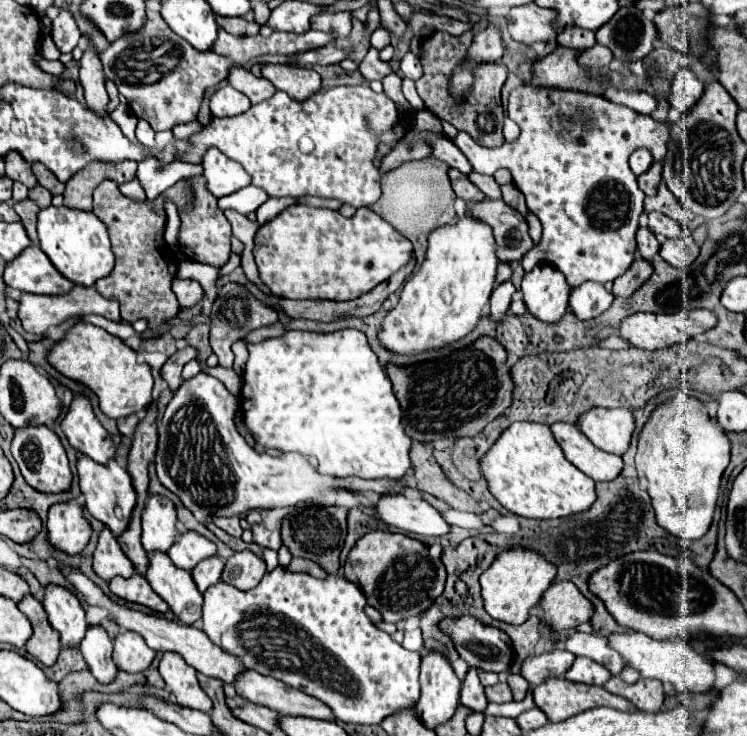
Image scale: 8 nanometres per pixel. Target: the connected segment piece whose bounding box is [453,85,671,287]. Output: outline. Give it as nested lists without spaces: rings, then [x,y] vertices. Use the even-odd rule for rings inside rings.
[[[531,85],[511,91],[507,115],[521,129],[519,139],[513,143],[487,149],[463,131],[457,131],[453,141],[479,173],[493,175],[497,169],[507,167],[515,187],[525,195],[527,207],[539,217],[543,235],[541,241],[523,255],[523,269],[531,271],[539,263],[551,263],[563,271],[571,287],[587,279],[597,283],[615,281],[635,259],[635,231],[645,199],[627,159],[639,147],[649,147],[654,161],[662,161],[667,155],[667,143],[671,141],[671,123],[655,121],[651,115],[637,113],[599,95]],[[573,107],[589,115],[611,115],[611,119],[593,131],[585,131],[583,137],[577,139],[585,143],[575,143],[563,139],[559,129],[549,123],[551,115],[569,115]]]

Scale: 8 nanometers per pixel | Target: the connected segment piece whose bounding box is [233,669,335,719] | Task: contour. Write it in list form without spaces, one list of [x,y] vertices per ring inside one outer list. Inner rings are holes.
[[[245,669],[239,679],[235,679],[235,691],[237,695],[243,695],[245,699],[265,705],[273,711],[279,711],[279,715],[301,715],[301,717],[313,717],[313,719],[335,719],[331,709],[323,705],[319,699],[307,695],[305,691],[287,687],[287,683],[277,681],[267,675],[259,675],[257,671]]]

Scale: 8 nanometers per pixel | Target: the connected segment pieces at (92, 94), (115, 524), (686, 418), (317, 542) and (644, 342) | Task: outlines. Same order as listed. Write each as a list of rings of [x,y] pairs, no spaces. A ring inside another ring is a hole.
[[[85,37],[87,49],[81,57],[81,71],[79,71],[79,83],[85,89],[85,101],[91,111],[97,115],[107,115],[107,103],[109,95],[105,89],[105,75],[103,75],[103,65],[99,63],[99,51],[95,45],[91,45],[91,39]]]
[[[81,453],[77,459],[77,473],[79,473],[81,493],[85,495],[87,511],[95,519],[103,521],[115,535],[123,533],[131,519],[131,511],[135,507],[135,489],[131,485],[131,477],[127,469],[119,467],[115,459],[109,459],[109,463],[103,465],[103,463],[95,463],[93,459],[87,459],[87,455]]]
[[[683,389],[659,403],[639,433],[639,451],[635,457],[643,463],[657,523],[683,541],[703,537],[713,521],[721,475],[729,465],[729,455],[731,441],[719,427],[719,421],[711,421],[705,403],[685,395]]]
[[[305,507],[295,509],[283,519],[283,543],[289,547],[291,555],[305,557],[319,563],[327,573],[337,575],[339,553],[343,539],[347,535],[347,509],[345,507]]]
[[[687,309],[687,311],[677,311],[677,313],[635,313],[629,315],[627,319],[623,319],[623,323],[619,323],[617,327],[617,337],[621,337],[623,341],[631,343],[633,347],[641,347],[641,349],[661,349],[661,347],[669,347],[675,343],[683,343],[707,329],[711,329],[715,325],[715,315],[707,309]]]

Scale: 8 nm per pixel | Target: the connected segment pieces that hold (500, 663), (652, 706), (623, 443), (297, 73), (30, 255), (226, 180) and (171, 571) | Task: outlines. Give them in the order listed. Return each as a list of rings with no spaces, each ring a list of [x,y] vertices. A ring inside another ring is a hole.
[[[469,615],[461,619],[445,619],[441,627],[451,635],[455,649],[471,667],[503,673],[511,665],[511,639],[497,627],[483,625]]]
[[[611,677],[603,687],[605,687],[609,693],[615,693],[615,695],[619,695],[619,697],[625,697],[625,699],[631,701],[639,711],[655,713],[663,709],[663,683],[659,683],[659,681],[655,681],[655,679],[639,679],[637,683],[627,685],[627,683],[621,681],[619,677]]]
[[[589,407],[577,419],[579,429],[603,451],[623,455],[629,447],[631,433],[635,429],[633,415],[629,409],[607,409],[607,407]]]
[[[265,65],[261,73],[277,89],[285,91],[295,101],[309,99],[311,95],[321,91],[321,77],[313,69],[291,67],[291,65]]]
[[[29,245],[19,257],[7,263],[3,279],[13,289],[43,295],[61,295],[75,287],[75,283],[55,269],[39,245]]]
[[[209,147],[203,155],[203,177],[207,179],[207,189],[217,199],[251,183],[251,177],[243,167],[227,159],[217,147]]]
[[[147,553],[149,565],[145,579],[165,599],[171,611],[187,625],[201,619],[203,595],[191,579],[191,571],[181,571],[167,559],[167,553]]]

